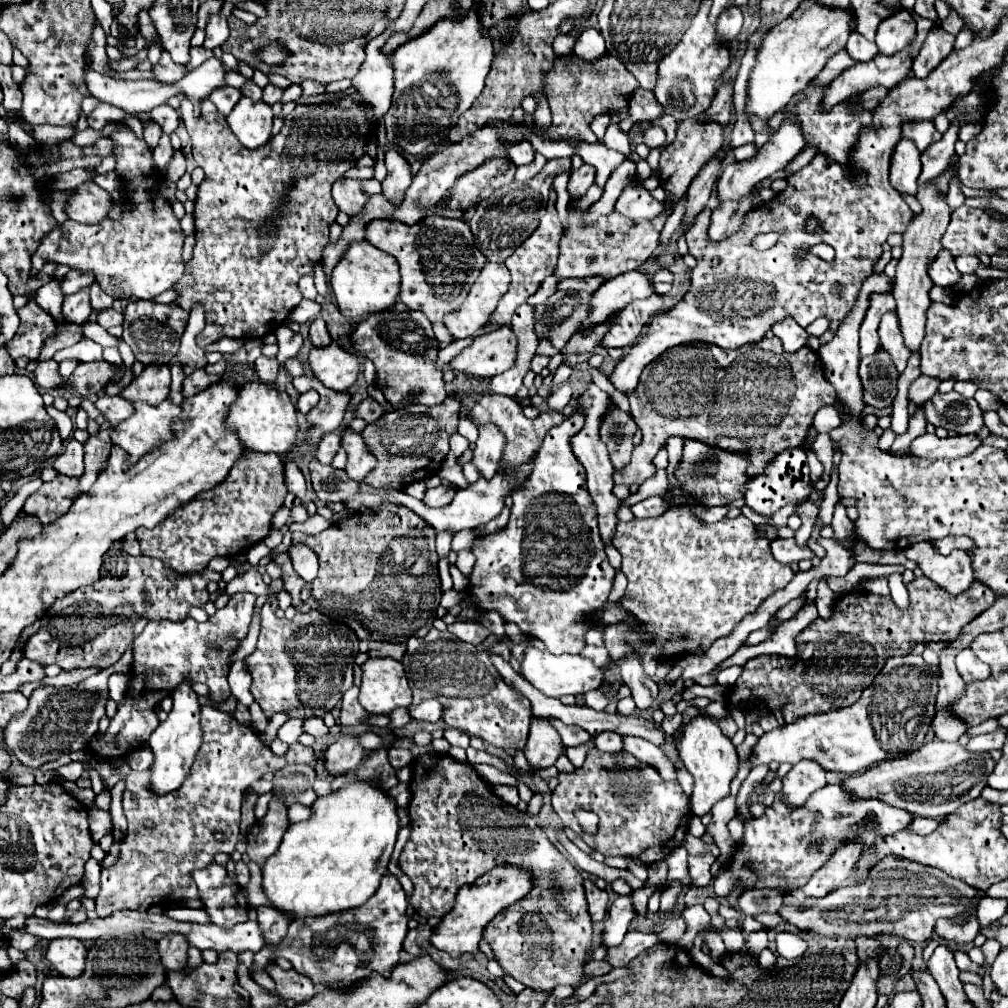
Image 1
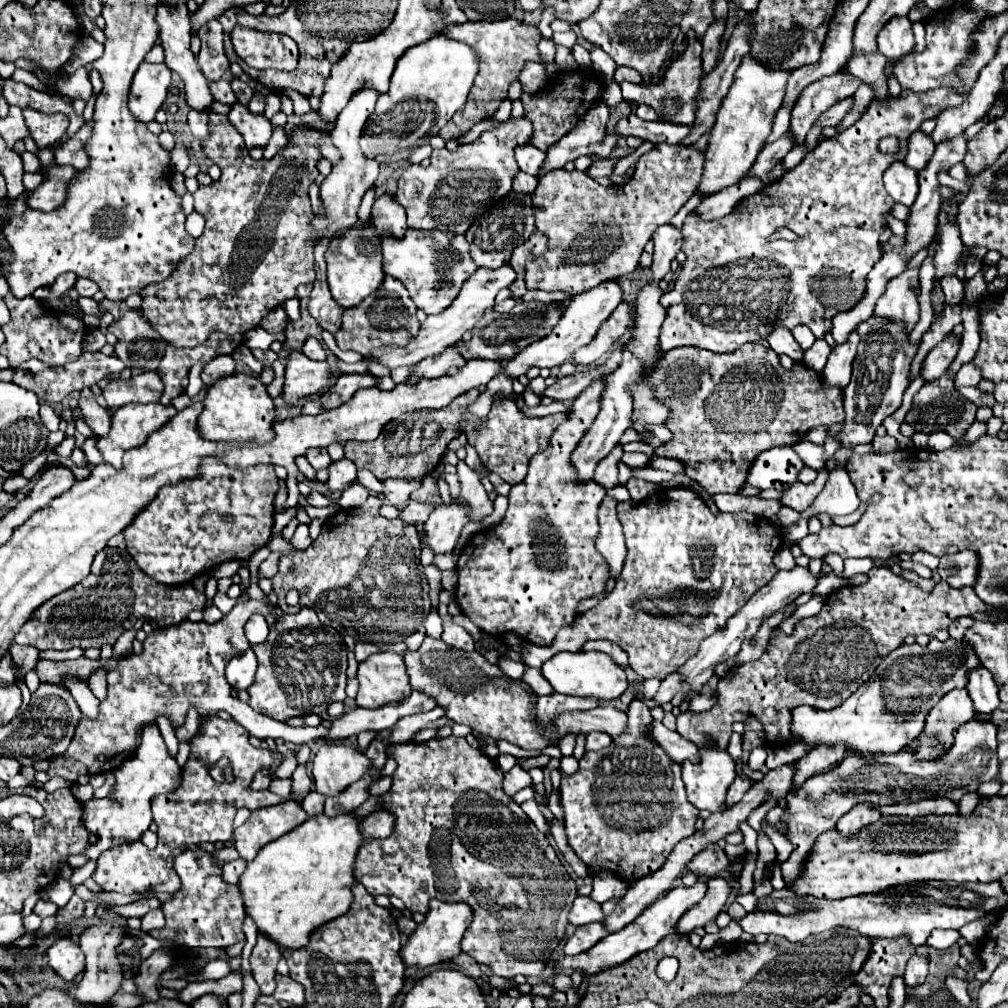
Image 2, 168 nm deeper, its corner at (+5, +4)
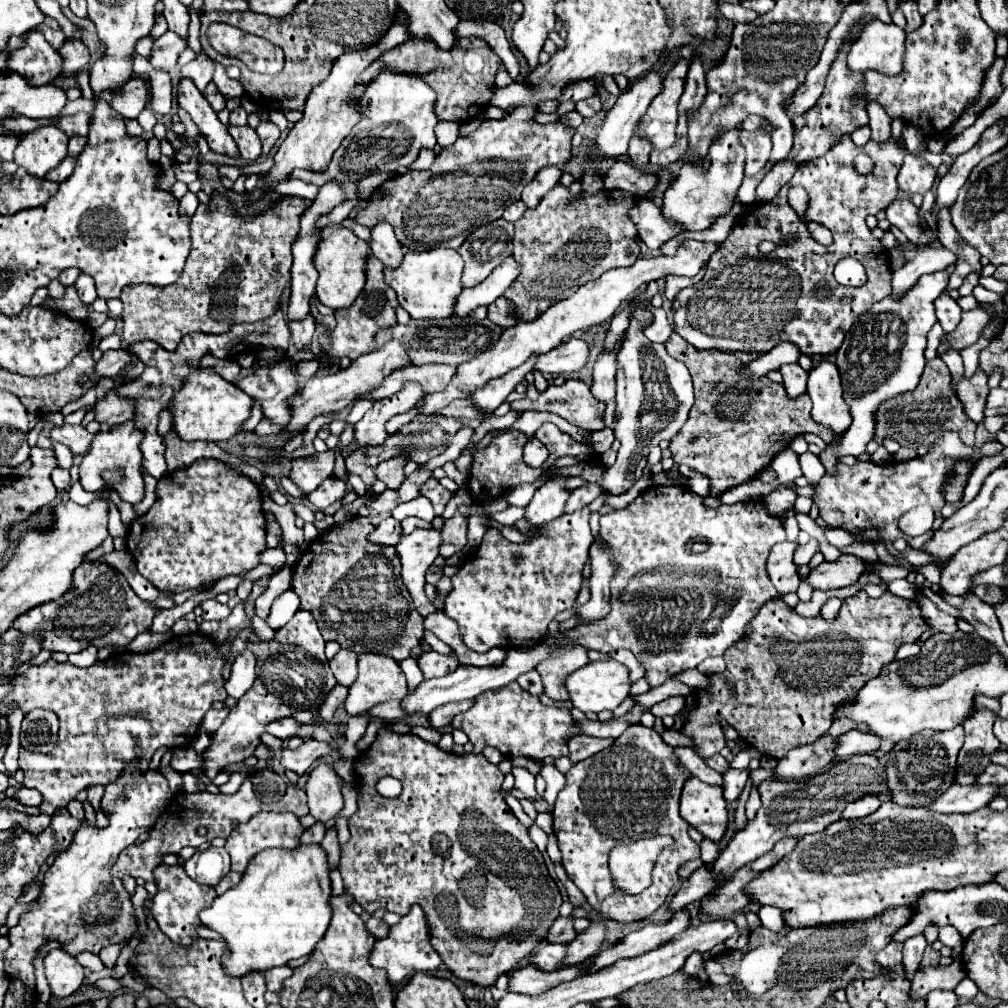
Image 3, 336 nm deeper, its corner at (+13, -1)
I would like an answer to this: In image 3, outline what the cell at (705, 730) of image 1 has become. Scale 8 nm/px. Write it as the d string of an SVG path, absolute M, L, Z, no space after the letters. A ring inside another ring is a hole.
M689 777L681 791L681 817L707 839L721 841L729 823L721 785L709 785L697 777Z

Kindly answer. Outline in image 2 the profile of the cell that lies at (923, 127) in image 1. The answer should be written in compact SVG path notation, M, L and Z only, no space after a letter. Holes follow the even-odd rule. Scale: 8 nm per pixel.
M917 130L909 140L909 154L905 158L905 164L919 172L929 164L933 150L935 150L935 142L929 136L925 136L921 130Z

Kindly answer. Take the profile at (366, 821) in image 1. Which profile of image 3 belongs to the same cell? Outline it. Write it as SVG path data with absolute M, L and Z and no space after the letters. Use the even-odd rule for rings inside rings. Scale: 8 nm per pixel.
M319 843L297 845L295 849L265 849L259 851L247 865L241 881L215 897L213 907L201 911L199 919L205 927L221 933L231 949L231 955L223 959L225 971L235 977L243 977L251 971L267 971L277 965L285 965L291 959L305 957L323 939L331 923L331 879L327 853Z

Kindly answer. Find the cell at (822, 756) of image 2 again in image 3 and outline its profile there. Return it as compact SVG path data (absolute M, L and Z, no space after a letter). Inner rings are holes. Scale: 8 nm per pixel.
M847 731L837 737L837 745L833 747L835 759L847 759L853 755L861 753L873 753L879 749L881 739L873 739L869 733L859 733L859 731Z

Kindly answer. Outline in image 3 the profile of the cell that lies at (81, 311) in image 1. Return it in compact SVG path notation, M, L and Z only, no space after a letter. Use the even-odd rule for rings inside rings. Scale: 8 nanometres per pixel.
M79 275L77 281L75 281L75 291L79 295L79 299L85 303L85 305L91 305L95 299L97 299L97 293L95 293L95 287L93 287L93 279L89 279L89 275Z

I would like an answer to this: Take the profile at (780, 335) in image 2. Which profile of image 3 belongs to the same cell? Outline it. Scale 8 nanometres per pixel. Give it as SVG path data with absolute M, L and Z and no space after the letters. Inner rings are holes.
M799 363L781 365L779 371L781 371L781 375L783 375L783 385L785 385L785 389L787 389L787 393L789 393L791 397L797 397L797 395L805 393L807 371L803 371Z

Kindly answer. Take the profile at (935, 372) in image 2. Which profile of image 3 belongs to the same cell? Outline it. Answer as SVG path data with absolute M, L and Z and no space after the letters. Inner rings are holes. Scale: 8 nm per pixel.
M977 307L973 311L965 311L963 317L961 317L961 323L957 325L957 329L953 333L947 333L945 341L939 343L937 353L939 355L945 353L947 347L951 347L955 351L961 351L961 349L969 347L971 343L977 341L979 331L987 325L987 321L989 321L989 315L981 307Z

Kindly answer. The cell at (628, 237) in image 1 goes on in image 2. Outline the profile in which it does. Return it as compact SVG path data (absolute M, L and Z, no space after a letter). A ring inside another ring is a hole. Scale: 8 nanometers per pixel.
M657 144L655 150L643 154L637 164L631 182L621 186L601 186L585 172L573 170L551 170L539 178L539 186L531 196L535 230L547 236L545 254L525 264L525 284L527 290L545 290L545 292L569 292L579 294L581 290L591 290L605 280L631 274L637 268L645 244L651 240L653 232L669 224L679 208L693 196L701 180L703 170L703 152L690 146Z

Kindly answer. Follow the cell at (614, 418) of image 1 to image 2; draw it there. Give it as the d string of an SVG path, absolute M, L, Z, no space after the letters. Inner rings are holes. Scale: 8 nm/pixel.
M615 446L615 448L611 450L611 454L597 464L593 482L597 482L599 486L603 486L605 490L617 486L617 484L619 484L619 482L617 482L617 464L621 462L621 454L623 454L623 448L621 448L621 446Z

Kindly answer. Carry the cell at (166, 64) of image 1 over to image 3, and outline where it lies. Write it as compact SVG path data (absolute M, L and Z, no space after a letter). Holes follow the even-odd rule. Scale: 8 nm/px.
M133 77L129 83L125 83L123 91L111 101L113 109L119 111L125 119L137 119L139 113L149 103L149 87L143 79Z

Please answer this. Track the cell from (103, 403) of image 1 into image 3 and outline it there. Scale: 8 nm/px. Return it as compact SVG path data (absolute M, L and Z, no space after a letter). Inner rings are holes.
M63 425L51 429L51 439L67 445L73 453L87 453L93 433L89 433L83 425Z

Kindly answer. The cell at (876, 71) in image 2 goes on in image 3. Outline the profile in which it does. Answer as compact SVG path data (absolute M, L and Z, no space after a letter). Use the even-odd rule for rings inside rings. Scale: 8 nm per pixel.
M869 99L865 105L869 115L869 127L871 127L871 139L875 141L887 141L891 137L891 117L881 109L881 105L875 103L875 99Z

